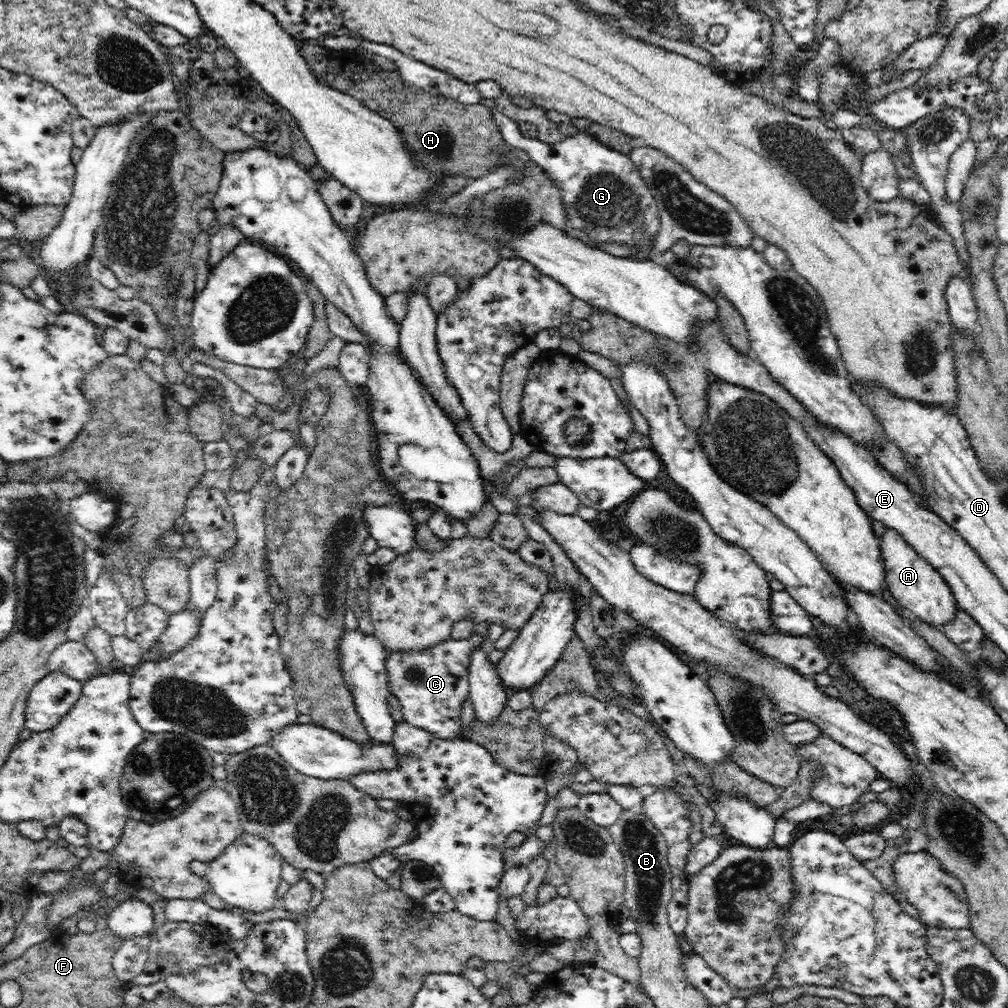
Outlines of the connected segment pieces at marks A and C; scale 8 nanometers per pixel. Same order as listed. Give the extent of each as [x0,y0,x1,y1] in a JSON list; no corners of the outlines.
[[880,527,958,629],[386,633,482,740]]

